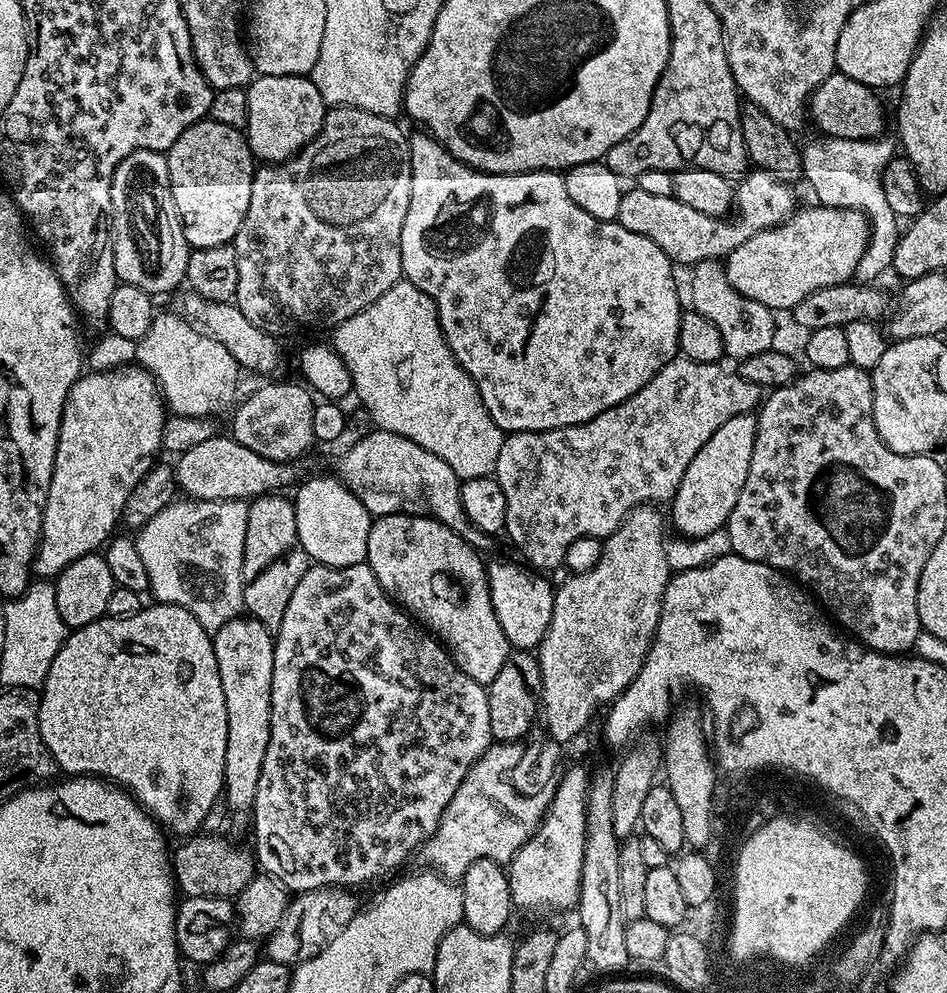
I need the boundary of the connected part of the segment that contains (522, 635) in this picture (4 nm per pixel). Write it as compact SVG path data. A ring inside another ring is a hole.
M498 560L487 565L488 589L491 592L491 604L498 615L499 625L509 645L516 650L535 649L545 630L549 626L550 615L553 614L553 598L555 589L539 573L518 568L514 564L500 562Z

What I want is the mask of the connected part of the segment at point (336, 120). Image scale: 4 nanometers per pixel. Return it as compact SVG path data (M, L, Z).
M329 107L324 114L322 130L302 151L282 164L264 164L253 171L250 206L246 206L246 218L242 218L242 226L238 226L238 234L231 245L238 258L238 290L234 303L254 326L277 338L284 338L287 332L304 332L307 328L335 330L342 322L346 322L346 318L354 318L354 314L366 310L370 302L378 302L378 298L382 298L390 286L401 280L402 222L406 222L406 210L410 210L412 154L409 137L404 137L403 130L396 123L395 119L370 114L366 110Z

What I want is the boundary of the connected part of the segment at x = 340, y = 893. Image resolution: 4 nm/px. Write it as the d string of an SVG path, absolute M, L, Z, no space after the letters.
M319 888L293 895L280 925L266 942L267 959L295 966L317 956L355 918L358 905L352 896L347 888Z

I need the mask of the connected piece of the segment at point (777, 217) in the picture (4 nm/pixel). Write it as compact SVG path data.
M749 171L735 185L735 189L736 213L731 218L721 218L690 210L690 206L682 206L682 202L678 202L673 195L651 196L639 186L632 186L632 189L622 191L622 202L618 202L615 221L626 226L626 230L634 230L634 234L650 238L650 242L654 242L654 246L658 246L658 250L662 250L662 254L666 254L677 265L694 266L703 260L727 258L733 250L742 246L742 242L746 242L746 238L767 228L777 228L789 220L798 208L796 196L792 193L793 185L778 179L774 173Z

